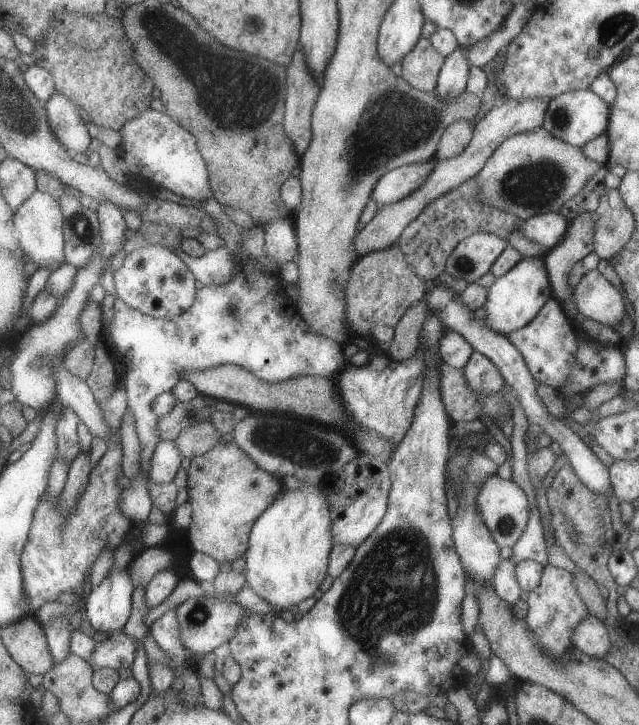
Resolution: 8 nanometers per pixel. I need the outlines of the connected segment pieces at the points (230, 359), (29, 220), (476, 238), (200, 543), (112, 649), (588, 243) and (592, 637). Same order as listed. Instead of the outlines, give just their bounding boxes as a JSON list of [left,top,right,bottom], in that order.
[[101,226,348,524],[12,190,64,268],[443,233,508,283],[186,442,283,564],[88,633,135,671],[542,212,597,302],[573,615,610,660]]

